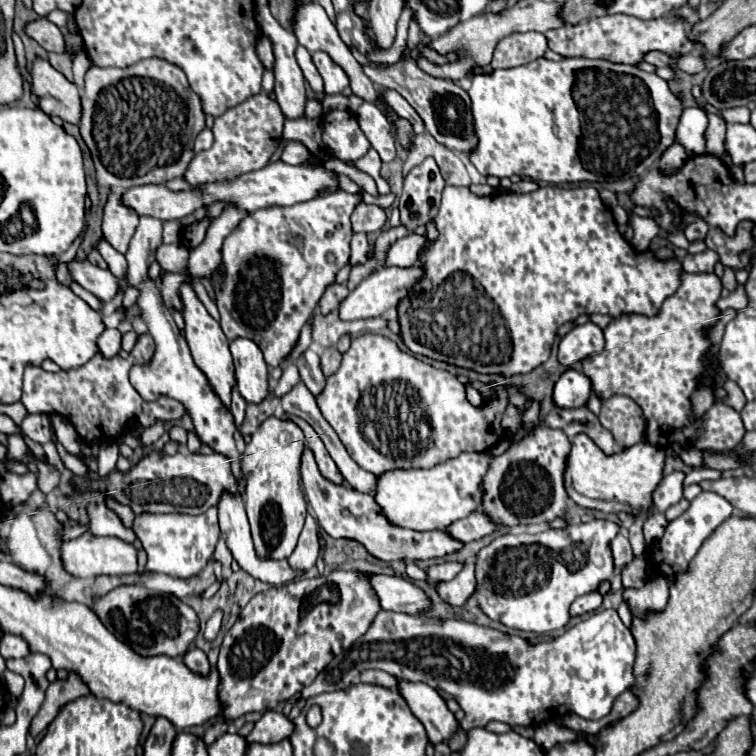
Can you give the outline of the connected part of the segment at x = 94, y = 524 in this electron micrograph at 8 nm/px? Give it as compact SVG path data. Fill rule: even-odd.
M98 502L96 508L88 506L90 512L90 522L88 522L88 532L92 532L94 536L116 536L128 544L134 542L134 532L132 528L124 526L122 520L118 518L116 512L112 512L106 502ZM90 510L98 510L98 512L90 512Z

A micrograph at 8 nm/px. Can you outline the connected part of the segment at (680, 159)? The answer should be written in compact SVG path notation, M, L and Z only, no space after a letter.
M672 144L672 146L664 152L664 156L660 158L660 172L668 176L668 174L680 170L686 160L688 160L686 150L684 150L680 144Z

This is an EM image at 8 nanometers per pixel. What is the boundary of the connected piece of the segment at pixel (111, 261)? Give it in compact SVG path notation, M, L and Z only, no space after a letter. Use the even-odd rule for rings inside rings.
M104 238L98 242L98 252L100 252L102 258L106 260L106 264L108 264L110 272L112 272L114 276L122 278L122 276L126 274L126 258L124 258L120 252L116 252Z

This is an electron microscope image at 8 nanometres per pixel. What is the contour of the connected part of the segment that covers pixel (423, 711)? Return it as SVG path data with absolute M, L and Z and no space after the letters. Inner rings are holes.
M400 678L396 680L400 696L406 700L412 714L424 724L430 742L446 742L458 730L458 720L448 710L444 698L434 688L428 688L428 684L408 682Z

